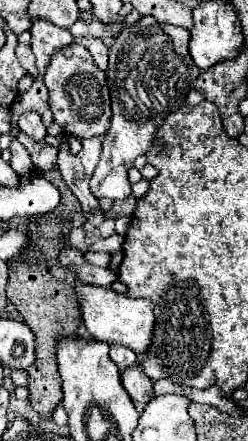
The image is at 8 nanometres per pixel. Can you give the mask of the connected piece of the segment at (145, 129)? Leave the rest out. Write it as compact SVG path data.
M152 16L140 18L136 24L126 26L116 36L108 50L108 86L112 100L112 122L102 142L102 158L90 180L90 190L96 198L124 200L132 196L128 170L134 166L136 156L148 152L148 144L164 116L180 104L196 82L200 70L188 54L188 30L160 24Z

